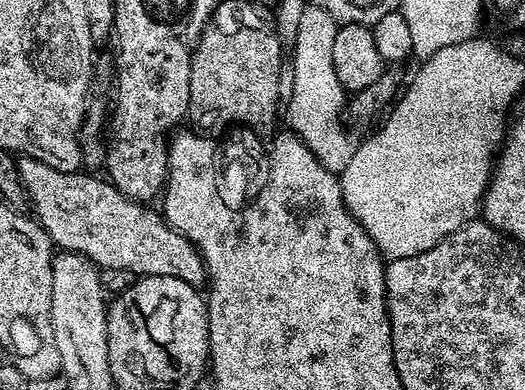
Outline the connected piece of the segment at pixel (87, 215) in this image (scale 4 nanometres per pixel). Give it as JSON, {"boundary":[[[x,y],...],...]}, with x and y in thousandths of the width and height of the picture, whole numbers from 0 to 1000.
{"boundary":[[[51,403],[40,405],[36,415],[38,469],[46,477],[46,490],[53,497],[55,515],[61,518],[61,533],[57,533],[59,549],[65,554],[69,569],[80,574],[86,597],[99,610],[99,621],[109,636],[120,638],[124,646],[150,646],[160,654],[162,662],[175,667],[190,690],[202,690],[202,685],[208,685],[213,695],[246,695],[246,700],[251,703],[251,710],[272,710],[276,705],[322,705],[324,710],[339,710],[371,738],[379,738],[383,728],[390,723],[392,687],[389,682],[389,662],[381,656],[381,644],[356,613],[356,608],[343,603],[341,595],[330,587],[303,538],[288,541],[291,536],[288,528],[263,521],[259,513],[240,505],[204,456],[192,454],[192,459],[181,459],[175,449],[152,449],[154,444],[147,444],[145,438],[112,438],[95,423],[88,423],[80,413],[55,408]]]}

